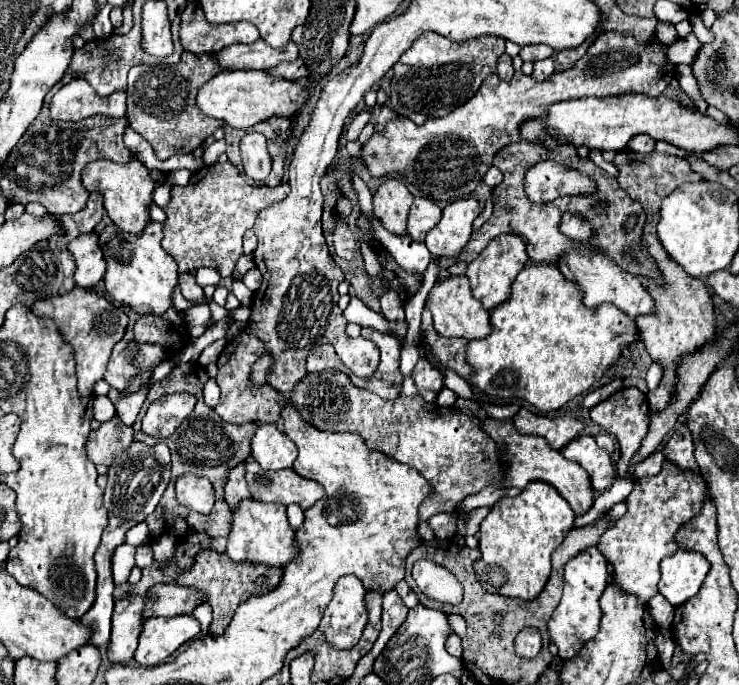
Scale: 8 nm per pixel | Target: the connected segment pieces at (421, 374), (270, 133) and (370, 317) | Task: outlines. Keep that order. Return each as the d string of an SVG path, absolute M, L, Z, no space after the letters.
M418 360L418 364L412 370L412 378L414 384L418 388L418 394L426 400L426 402L434 402L440 388L442 388L442 376L438 370L434 370L426 360Z
M270 118L256 124L252 130L264 132L268 138L268 152L272 156L272 174L264 180L266 186L276 186L284 176L284 154L286 154L286 140L290 138L290 120L288 118Z
M352 298L348 308L344 310L344 318L348 322L356 322L360 326L370 326L374 330L380 330L380 332L396 332L400 338L404 338L406 334L406 324L394 324L394 322L388 322L386 318L382 318L380 314L372 312L362 300L358 298Z

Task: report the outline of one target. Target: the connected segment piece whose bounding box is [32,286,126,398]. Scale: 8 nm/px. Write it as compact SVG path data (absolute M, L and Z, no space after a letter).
M74 288L72 292L48 300L38 300L32 306L34 316L50 318L62 332L64 340L74 348L76 360L76 378L78 378L78 394L82 398L94 396L94 384L104 376L110 352L118 340L122 340L126 332L126 314L112 306L102 294L92 294L84 288Z

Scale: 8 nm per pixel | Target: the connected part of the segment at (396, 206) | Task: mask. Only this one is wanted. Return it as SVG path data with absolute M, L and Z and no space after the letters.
M388 178L374 194L374 212L392 234L406 234L406 218L414 196L404 182Z

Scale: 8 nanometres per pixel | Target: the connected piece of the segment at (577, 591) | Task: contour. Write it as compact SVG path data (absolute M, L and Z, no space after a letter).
M590 546L588 550L570 558L568 564L564 566L564 594L552 618L548 620L550 638L558 646L558 656L562 660L572 658L584 646L584 642L596 636L598 624L600 624L598 598L602 596L606 586L608 586L608 562L598 552L596 546Z

